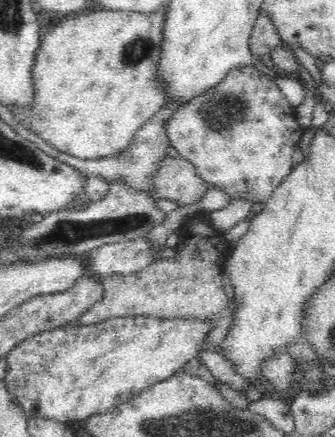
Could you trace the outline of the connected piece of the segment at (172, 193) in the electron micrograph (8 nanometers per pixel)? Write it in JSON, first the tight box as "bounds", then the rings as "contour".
{"bounds":[151,155,209,207],"contour":[[[166,155],[151,180],[154,197],[170,199],[182,207],[198,205],[209,190],[206,181],[198,176],[195,165],[183,157]]]}

